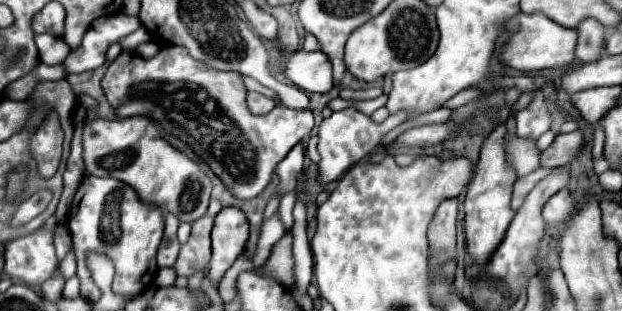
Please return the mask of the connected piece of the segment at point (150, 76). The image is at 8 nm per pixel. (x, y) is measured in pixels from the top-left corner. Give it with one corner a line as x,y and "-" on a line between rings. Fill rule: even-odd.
166,46
160,48
158,56
150,60
140,58
132,52
122,52
108,66
102,78
102,88
118,116
146,114
148,118
158,122
160,128
168,128
172,136
184,140
224,182
234,198
250,200
268,186
276,164
284,160
292,146
310,134
314,126
314,116
312,110
292,110
282,104
264,116
254,116
246,106
246,86
242,80
244,78
238,72
220,72
216,68
208,68
208,64
200,60
194,60
184,46

